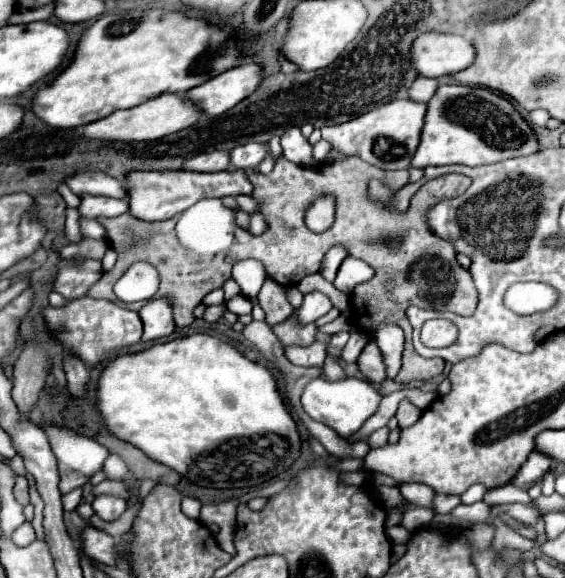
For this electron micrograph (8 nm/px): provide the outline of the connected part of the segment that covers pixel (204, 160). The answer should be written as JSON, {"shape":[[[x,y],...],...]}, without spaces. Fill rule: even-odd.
{"shape":[[[213,151],[205,155],[197,155],[185,163],[185,171],[197,171],[197,173],[217,173],[225,171],[229,167],[229,153],[227,151]]]}

